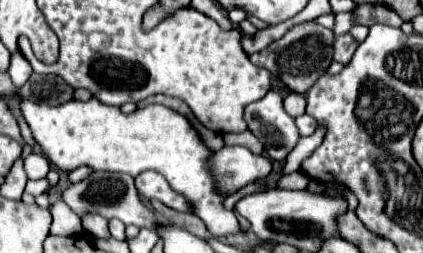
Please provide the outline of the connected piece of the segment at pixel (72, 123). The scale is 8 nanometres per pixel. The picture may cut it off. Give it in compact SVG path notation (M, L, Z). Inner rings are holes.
M97 98L87 102L71 100L61 106L21 100L21 110L43 154L59 170L69 172L79 166L89 166L93 170L125 172L133 178L145 170L155 170L191 204L191 212L205 222L213 236L241 232L235 212L223 206L227 194L221 190L215 172L209 168L213 150L203 144L199 132L183 114L159 104L149 104L131 114L123 114L121 108L101 104Z

